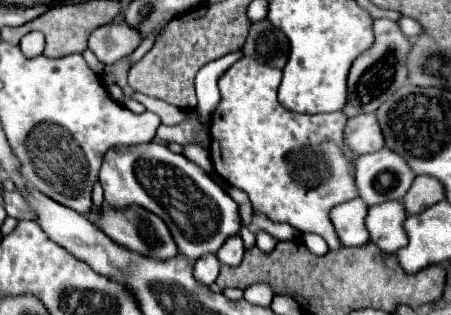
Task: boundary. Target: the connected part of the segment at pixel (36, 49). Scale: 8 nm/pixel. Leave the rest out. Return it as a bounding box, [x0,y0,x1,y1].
[20,32,44,58]

